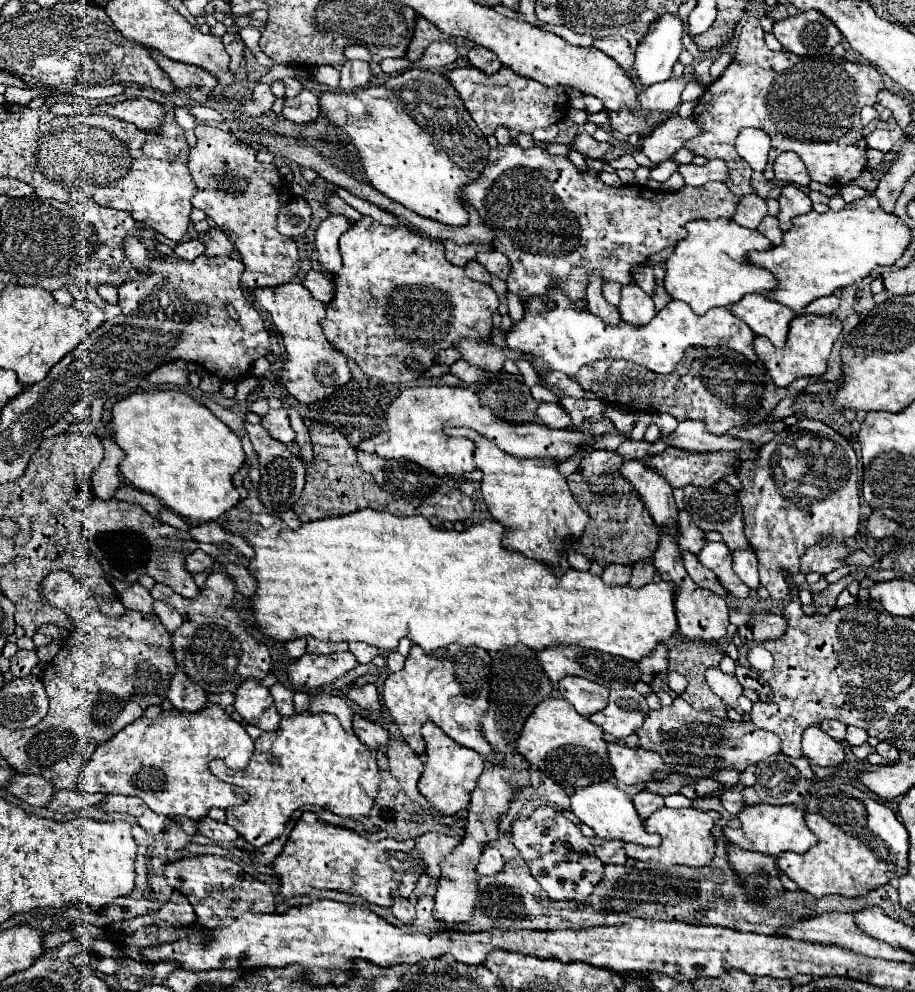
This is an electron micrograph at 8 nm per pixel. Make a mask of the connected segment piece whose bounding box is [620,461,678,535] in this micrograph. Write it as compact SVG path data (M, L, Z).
M624 461L624 469L620 469L620 473L636 487L656 525L664 525L672 535L676 535L678 509L674 505L672 487L668 481L664 481L664 477L660 477L660 473L650 469L644 461Z

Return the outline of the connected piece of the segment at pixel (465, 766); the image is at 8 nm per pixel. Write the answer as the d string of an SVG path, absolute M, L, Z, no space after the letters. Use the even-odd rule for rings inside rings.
M430 721L422 725L422 737L426 741L426 763L418 781L418 791L442 815L454 815L466 809L470 801L470 789L476 787L476 781L484 771L484 759L476 751L452 741L440 727Z

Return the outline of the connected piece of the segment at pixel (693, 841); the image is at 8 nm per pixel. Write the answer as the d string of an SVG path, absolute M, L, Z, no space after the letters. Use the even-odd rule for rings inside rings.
M662 807L656 813L652 813L646 821L644 827L648 833L658 833L662 837L660 847L640 847L632 843L624 843L624 851L628 857L636 861L652 861L658 865L690 865L690 867L702 867L708 865L714 857L714 837L712 837L712 827L720 819L720 813L716 811L698 811L698 809L670 809Z

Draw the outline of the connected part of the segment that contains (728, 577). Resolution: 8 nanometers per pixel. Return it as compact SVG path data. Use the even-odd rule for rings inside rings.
M706 541L704 549L698 553L698 559L704 567L708 567L710 571L716 573L720 585L724 589L728 589L732 595L736 595L736 597L748 597L750 595L750 589L732 571L732 553L730 553L728 545Z

